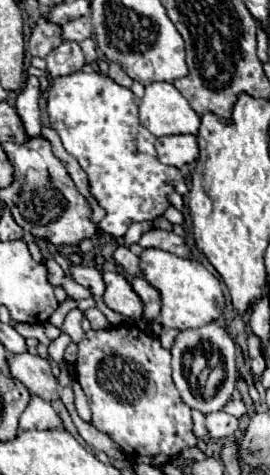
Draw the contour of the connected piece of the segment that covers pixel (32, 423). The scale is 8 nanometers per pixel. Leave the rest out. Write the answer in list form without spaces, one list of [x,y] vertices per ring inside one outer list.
[[[32,394],[26,410],[20,416],[20,428],[22,430],[32,430],[32,428],[46,430],[46,428],[58,428],[58,426],[62,426],[62,422],[58,414],[52,410],[50,402]]]

